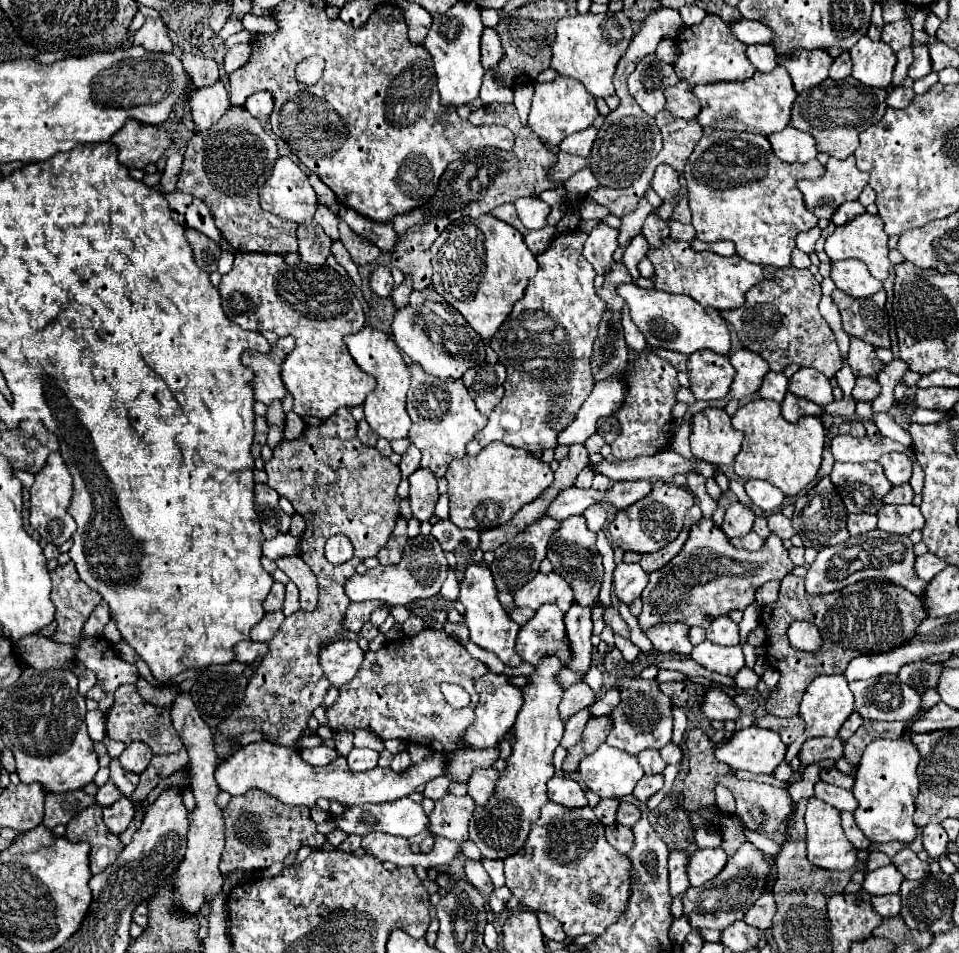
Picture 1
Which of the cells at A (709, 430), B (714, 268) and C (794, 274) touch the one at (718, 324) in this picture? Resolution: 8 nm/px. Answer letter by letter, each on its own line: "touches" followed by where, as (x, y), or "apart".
A: apart
B: touches (690, 297)
C: touches (725, 319)

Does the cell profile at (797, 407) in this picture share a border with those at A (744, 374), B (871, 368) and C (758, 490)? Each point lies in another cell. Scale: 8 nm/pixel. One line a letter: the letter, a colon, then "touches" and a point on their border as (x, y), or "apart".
A: apart
B: apart
C: apart

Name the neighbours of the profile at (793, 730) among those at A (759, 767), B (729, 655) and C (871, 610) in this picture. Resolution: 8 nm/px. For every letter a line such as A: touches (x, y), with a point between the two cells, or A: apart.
A: touches (774, 731)
B: apart
C: touches (782, 717)

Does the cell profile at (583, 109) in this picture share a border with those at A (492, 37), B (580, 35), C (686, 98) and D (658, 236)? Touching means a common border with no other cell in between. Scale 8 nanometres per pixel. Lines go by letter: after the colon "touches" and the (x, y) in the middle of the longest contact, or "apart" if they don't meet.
A: apart
B: touches (580, 83)
C: apart
D: apart

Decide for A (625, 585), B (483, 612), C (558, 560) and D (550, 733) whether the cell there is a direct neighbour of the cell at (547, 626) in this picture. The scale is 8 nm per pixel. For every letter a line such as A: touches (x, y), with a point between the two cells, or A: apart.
A: apart
B: touches (515, 645)
C: apart
D: touches (551, 656)

